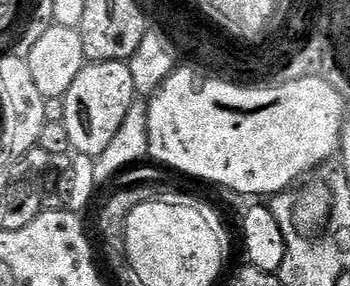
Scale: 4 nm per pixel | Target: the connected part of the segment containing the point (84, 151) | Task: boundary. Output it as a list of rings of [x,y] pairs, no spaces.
[[[93,61],[85,64],[82,71],[78,71],[78,79],[70,83],[70,91],[66,91],[63,98],[63,122],[70,135],[72,149],[82,155],[97,158],[113,141],[118,127],[122,127],[126,111],[130,111],[130,107],[137,104],[138,94],[127,61]]]

